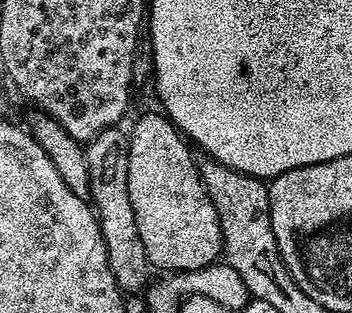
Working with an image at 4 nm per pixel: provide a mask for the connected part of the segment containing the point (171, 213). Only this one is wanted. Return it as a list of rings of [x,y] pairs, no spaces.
[[[160,113],[142,116],[128,135],[126,189],[130,193],[130,206],[134,208],[138,237],[142,237],[149,264],[153,268],[161,267],[164,273],[202,269],[217,262],[224,250],[218,209],[214,209],[214,201],[210,201],[204,182],[200,180],[198,159],[192,156],[191,150],[188,140]]]

